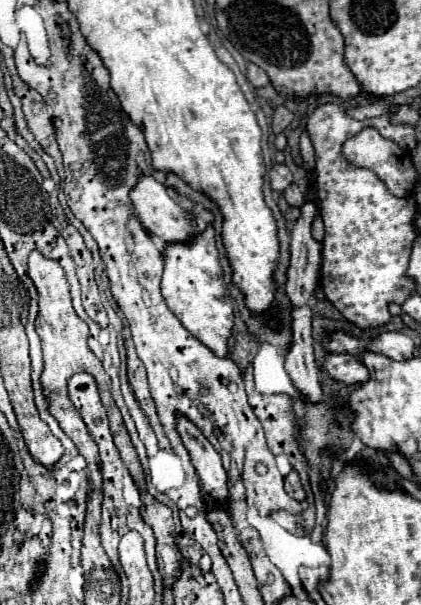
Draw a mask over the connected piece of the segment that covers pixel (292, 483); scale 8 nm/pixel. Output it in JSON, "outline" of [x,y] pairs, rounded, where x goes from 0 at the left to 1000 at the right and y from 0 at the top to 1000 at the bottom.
{"outline":[[[696,775],[682,788],[677,788],[677,812],[705,825],[705,828],[720,828],[724,825],[724,812],[715,805],[715,792],[710,792],[710,782]]]}

